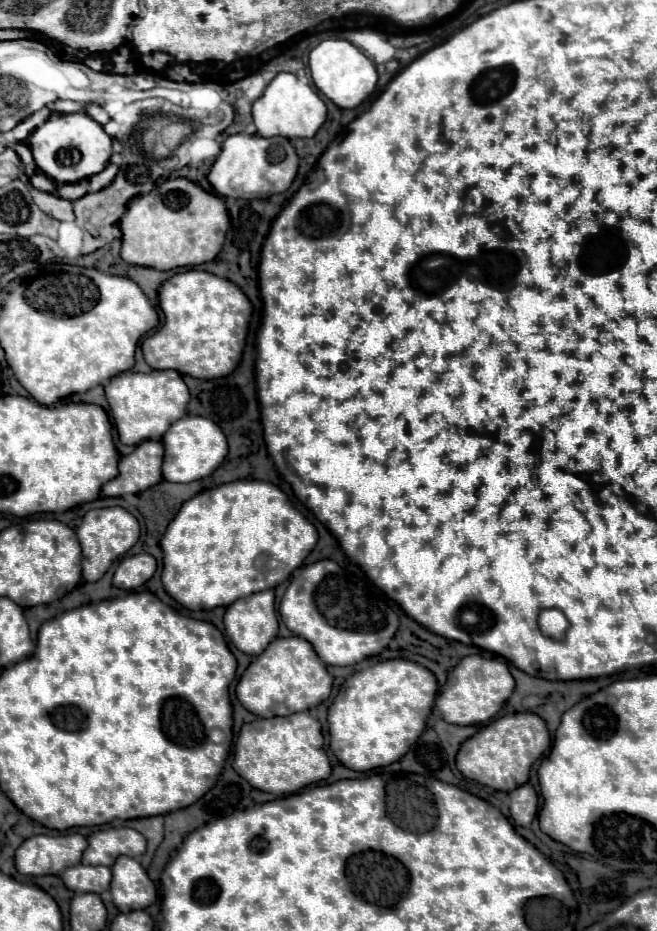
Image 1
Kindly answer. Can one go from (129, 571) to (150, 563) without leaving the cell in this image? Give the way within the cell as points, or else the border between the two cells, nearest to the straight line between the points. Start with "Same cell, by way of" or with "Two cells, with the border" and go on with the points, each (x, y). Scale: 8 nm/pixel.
Same cell, by way of (141, 567)

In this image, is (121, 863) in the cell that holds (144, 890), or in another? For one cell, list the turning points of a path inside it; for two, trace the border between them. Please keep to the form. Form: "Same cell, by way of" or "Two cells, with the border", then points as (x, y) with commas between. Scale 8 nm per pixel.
Same cell, by way of (144, 887)

